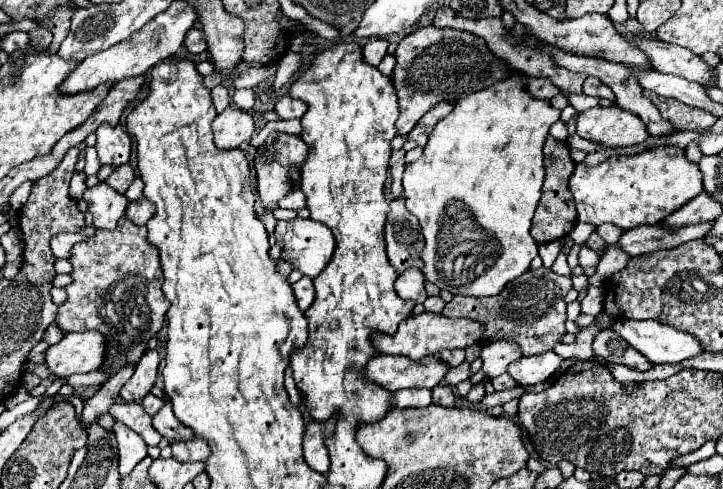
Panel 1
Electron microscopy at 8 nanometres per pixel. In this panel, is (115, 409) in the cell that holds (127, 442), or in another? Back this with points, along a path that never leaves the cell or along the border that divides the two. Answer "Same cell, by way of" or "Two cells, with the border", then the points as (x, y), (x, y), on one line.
Two cells, with the border (115, 421), (122, 422), (130, 430), (139, 434), (144, 439), (144, 442), (146, 442), (147, 447)

